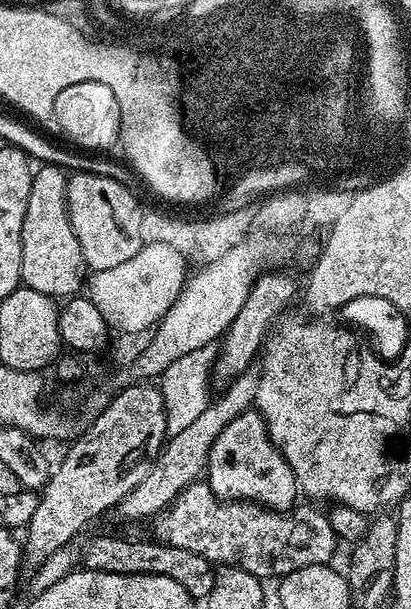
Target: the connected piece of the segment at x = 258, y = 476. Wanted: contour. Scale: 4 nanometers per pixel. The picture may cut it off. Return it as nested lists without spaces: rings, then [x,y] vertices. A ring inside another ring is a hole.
[[[255,410],[238,414],[238,418],[214,438],[208,455],[206,483],[219,500],[255,502],[273,510],[291,509],[288,507],[298,497],[294,470],[290,470],[286,460],[272,445],[266,424]]]

